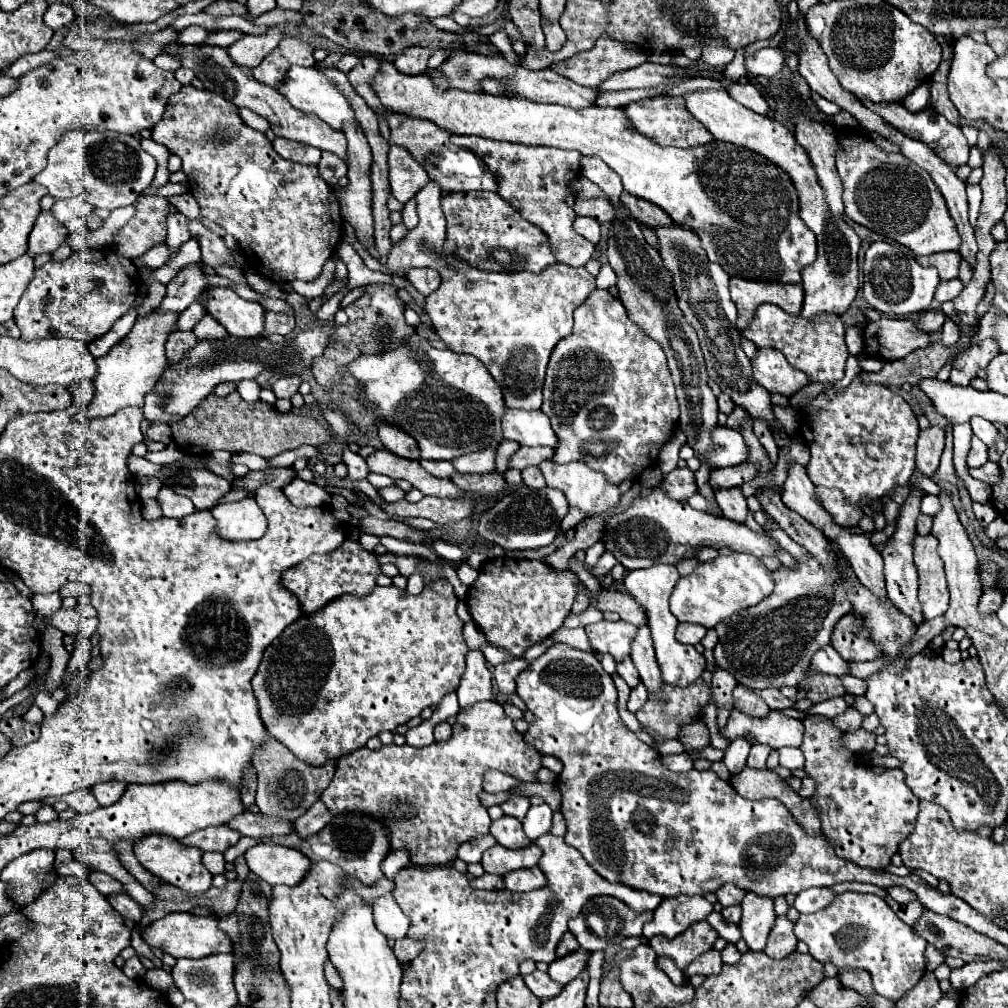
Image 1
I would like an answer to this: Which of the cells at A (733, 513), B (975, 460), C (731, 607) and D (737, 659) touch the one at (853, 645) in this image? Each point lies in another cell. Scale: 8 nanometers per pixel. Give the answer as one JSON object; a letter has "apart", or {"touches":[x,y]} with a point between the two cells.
{"A":"apart","B":"apart","C":"apart","D":{"touches":[835,625]}}

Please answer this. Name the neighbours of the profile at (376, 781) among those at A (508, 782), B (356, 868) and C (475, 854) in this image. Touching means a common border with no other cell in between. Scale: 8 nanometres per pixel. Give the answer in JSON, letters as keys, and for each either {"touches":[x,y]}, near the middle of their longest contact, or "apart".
{"A":{"touches":[502,772]},"B":{"touches":[373,819]},"C":{"touches":[470,841]}}

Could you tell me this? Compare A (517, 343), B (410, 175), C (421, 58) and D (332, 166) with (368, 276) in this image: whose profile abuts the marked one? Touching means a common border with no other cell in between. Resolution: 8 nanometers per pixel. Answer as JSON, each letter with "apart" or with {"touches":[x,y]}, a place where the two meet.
{"A":{"touches":[368,267]},"B":"apart","C":"apart","D":"apart"}

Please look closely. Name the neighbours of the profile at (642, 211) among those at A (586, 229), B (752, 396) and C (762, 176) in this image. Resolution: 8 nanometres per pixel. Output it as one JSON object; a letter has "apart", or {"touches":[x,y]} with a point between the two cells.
{"A":"apart","B":{"touches":[663,226]},"C":{"touches":[651,203]}}

